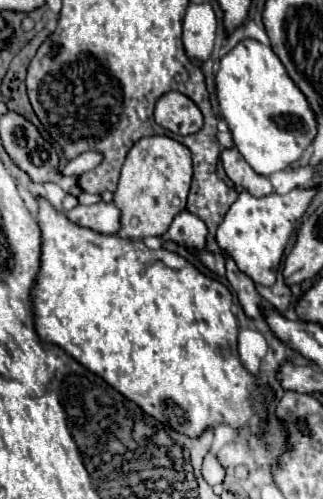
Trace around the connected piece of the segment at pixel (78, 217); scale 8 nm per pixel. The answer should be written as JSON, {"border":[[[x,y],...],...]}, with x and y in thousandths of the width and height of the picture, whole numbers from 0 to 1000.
{"border":[[[291,407],[291,411],[241,411],[211,423],[211,439],[235,451],[279,455],[303,467],[365,467],[372,463],[372,419],[353,407]]]}

